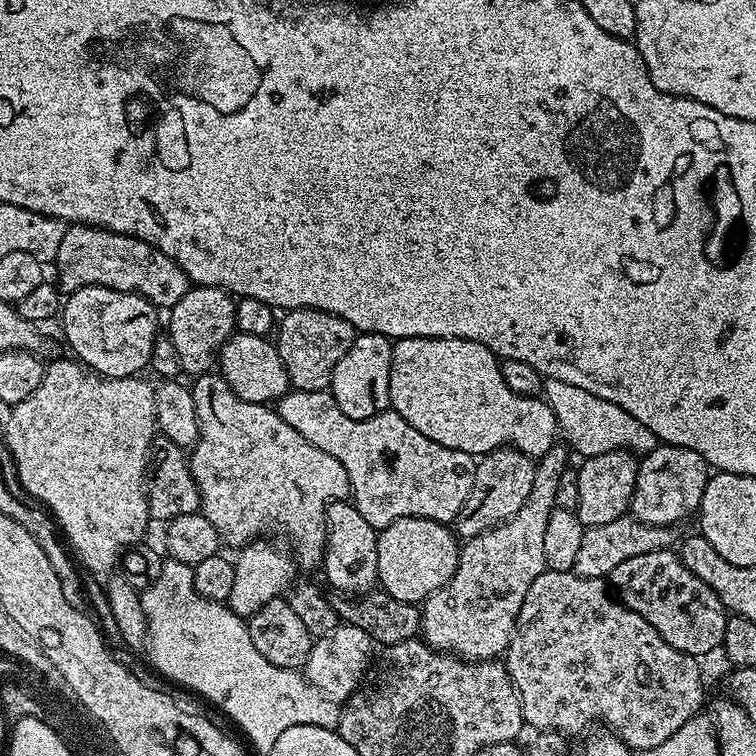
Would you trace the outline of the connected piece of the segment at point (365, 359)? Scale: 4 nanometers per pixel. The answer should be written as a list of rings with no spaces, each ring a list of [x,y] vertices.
[[[377,332],[357,335],[350,350],[342,354],[342,362],[334,366],[330,391],[334,402],[338,402],[338,410],[342,410],[346,418],[365,420],[374,418],[379,412],[389,411],[392,345],[393,341],[389,337]]]

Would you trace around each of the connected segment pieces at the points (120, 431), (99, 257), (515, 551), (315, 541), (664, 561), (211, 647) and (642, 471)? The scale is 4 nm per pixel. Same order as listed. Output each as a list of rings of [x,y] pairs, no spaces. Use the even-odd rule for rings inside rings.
[[[75,358],[68,360],[56,360],[49,363],[44,370],[42,382],[38,382],[38,390],[30,394],[22,402],[11,405],[8,421],[4,424],[4,444],[8,447],[8,452],[12,455],[12,460],[16,463],[16,476],[20,479],[20,484],[32,496],[37,496],[39,503],[50,513],[52,519],[58,525],[71,555],[78,561],[81,569],[89,568],[96,576],[101,578],[117,571],[125,552],[130,548],[135,548],[141,543],[144,531],[150,525],[148,515],[148,494],[146,491],[146,473],[148,470],[148,453],[152,451],[152,441],[158,435],[156,426],[156,390],[155,387],[146,381],[140,380],[139,375],[127,376],[126,378],[111,379],[101,376],[87,368]]]
[[[89,224],[65,227],[54,267],[61,293],[77,292],[79,288],[86,286],[137,292],[160,310],[171,310],[188,293],[190,287],[189,278],[182,266],[178,266],[174,258],[162,254],[162,250],[142,242],[136,236],[118,234]]]
[[[557,446],[536,460],[534,486],[518,514],[506,522],[463,541],[458,566],[450,578],[420,608],[420,630],[424,643],[438,652],[447,652],[461,660],[495,660],[507,653],[512,631],[526,590],[538,574],[546,571],[543,551],[545,531],[551,512],[556,507],[556,495],[562,474],[569,467],[567,447]]]
[[[213,370],[205,372],[203,376],[195,377],[191,381],[190,387],[194,398],[194,410],[198,414],[200,438],[190,449],[188,465],[194,474],[194,482],[200,491],[200,511],[203,512],[206,518],[210,518],[210,522],[214,522],[214,530],[218,530],[221,541],[225,545],[243,546],[250,544],[263,533],[260,532],[263,528],[268,528],[271,524],[277,524],[288,535],[288,540],[292,543],[293,549],[291,548],[291,551],[294,553],[295,563],[301,569],[319,569],[324,559],[324,547],[328,537],[328,505],[334,500],[348,500],[352,490],[350,478],[346,474],[346,470],[342,470],[342,462],[338,462],[338,458],[326,454],[326,450],[318,450],[318,446],[306,442],[306,438],[302,438],[302,434],[298,434],[298,430],[294,430],[294,426],[286,426],[286,422],[282,422],[280,415],[269,405],[246,402],[242,398],[238,398],[238,394],[234,394],[234,390],[230,390],[230,386],[224,381],[224,377],[220,375],[219,371]]]
[[[663,548],[629,558],[622,562],[622,566],[614,566],[610,584],[620,603],[634,610],[634,614],[642,614],[642,618],[646,618],[646,622],[650,622],[674,650],[704,658],[707,652],[715,648],[717,651],[723,645],[729,613],[714,590],[710,590],[698,574],[686,570],[675,551]]]
[[[171,558],[165,559],[162,574],[150,587],[140,592],[140,605],[148,623],[146,649],[152,664],[168,680],[205,696],[216,708],[221,708],[242,731],[248,740],[266,754],[278,742],[278,734],[282,730],[290,730],[290,726],[322,726],[333,730],[340,727],[341,705],[337,701],[326,698],[323,692],[308,683],[299,671],[290,668],[279,668],[274,662],[266,662],[262,654],[258,654],[254,642],[250,642],[248,625],[245,617],[234,614],[227,603],[219,600],[207,600],[194,590],[193,565],[183,564]]]
[[[660,444],[640,460],[631,515],[643,524],[653,524],[659,528],[679,525],[679,520],[686,519],[691,512],[693,515],[699,509],[709,475],[710,469],[702,454],[673,444]]]

